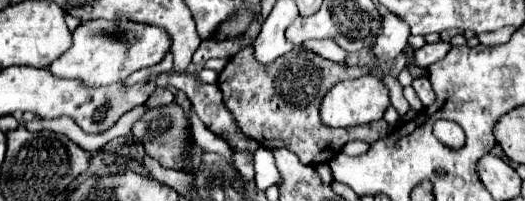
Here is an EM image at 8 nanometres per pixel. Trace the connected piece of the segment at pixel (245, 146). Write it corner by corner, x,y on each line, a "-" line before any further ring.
161,73
155,83
157,87
177,87
185,91
185,95
189,97
195,113
205,123
205,127
217,133
219,137
223,137
233,151
253,155
255,149
259,147
253,139
247,139
247,135
239,131
239,127
235,127
235,119
231,119
231,113
227,111
217,85
199,83
189,73
185,75

